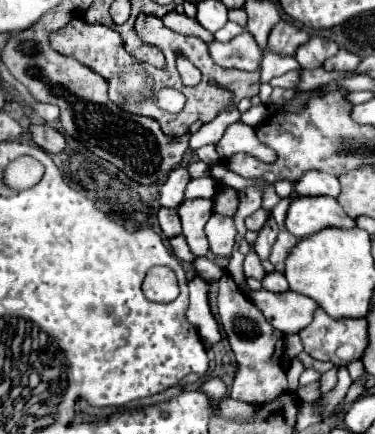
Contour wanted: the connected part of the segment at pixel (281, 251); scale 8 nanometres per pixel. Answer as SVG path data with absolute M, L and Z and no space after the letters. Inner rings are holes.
M280 230L280 234L278 234L278 238L276 238L276 242L274 242L274 246L272 246L272 250L270 250L270 262L274 264L274 268L276 270L284 270L284 258L286 258L286 254L290 252L290 248L296 244L298 240L288 232L288 230Z

